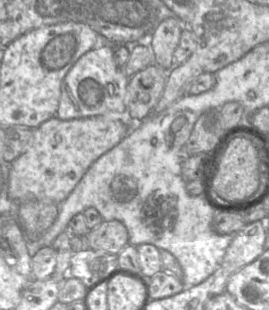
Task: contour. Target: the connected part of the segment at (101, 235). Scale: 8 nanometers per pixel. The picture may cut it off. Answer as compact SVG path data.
M103 220L97 227L89 230L85 238L87 248L113 255L118 255L129 244L128 231L118 220Z

